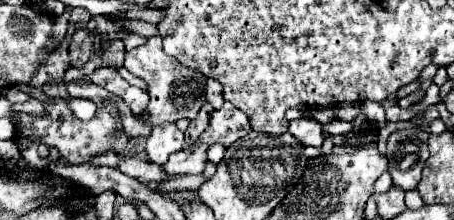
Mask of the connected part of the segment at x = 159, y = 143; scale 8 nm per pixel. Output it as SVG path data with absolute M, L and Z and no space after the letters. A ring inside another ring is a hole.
M162 123L162 127L154 127L150 137L146 139L146 155L152 163L162 165L168 157L184 147L184 133L174 123Z

